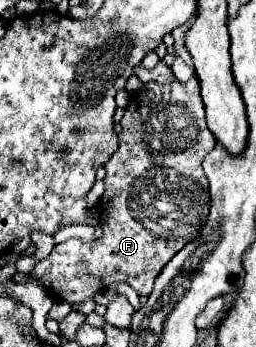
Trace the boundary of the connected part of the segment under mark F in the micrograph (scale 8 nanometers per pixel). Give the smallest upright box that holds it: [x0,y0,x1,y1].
[33,77,215,303]

